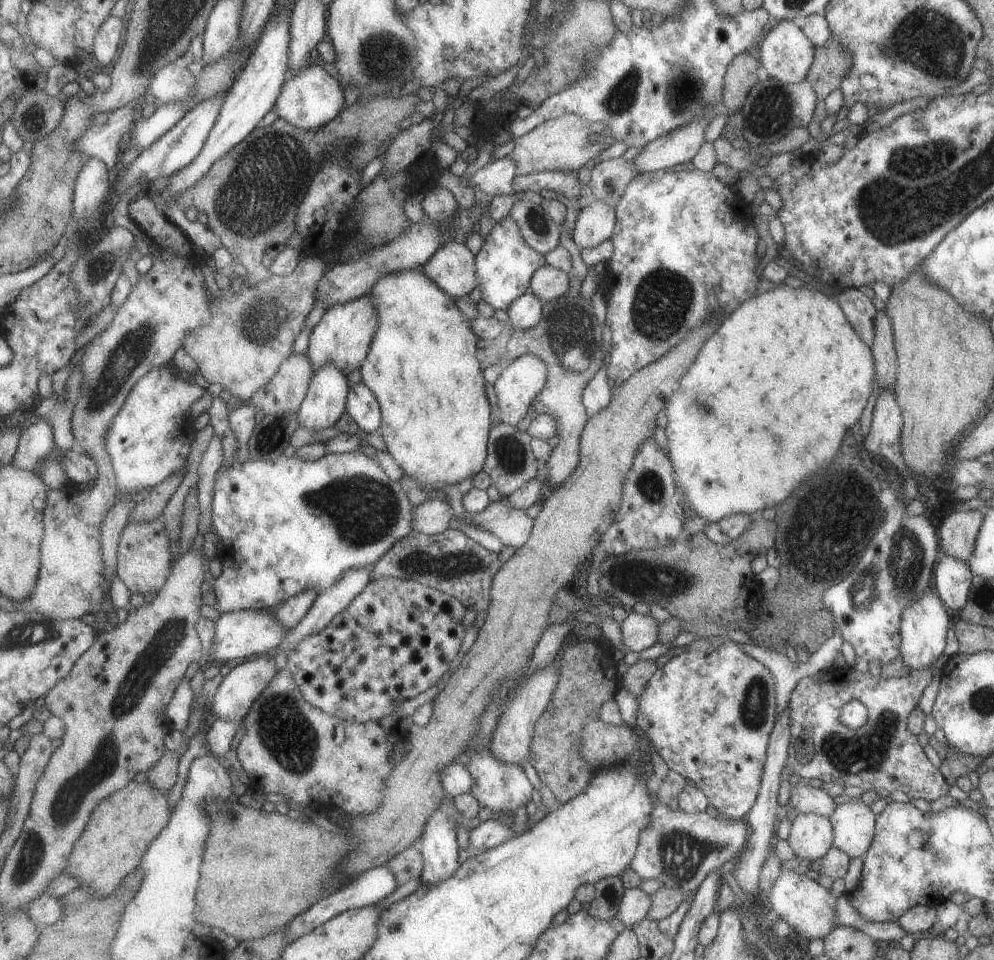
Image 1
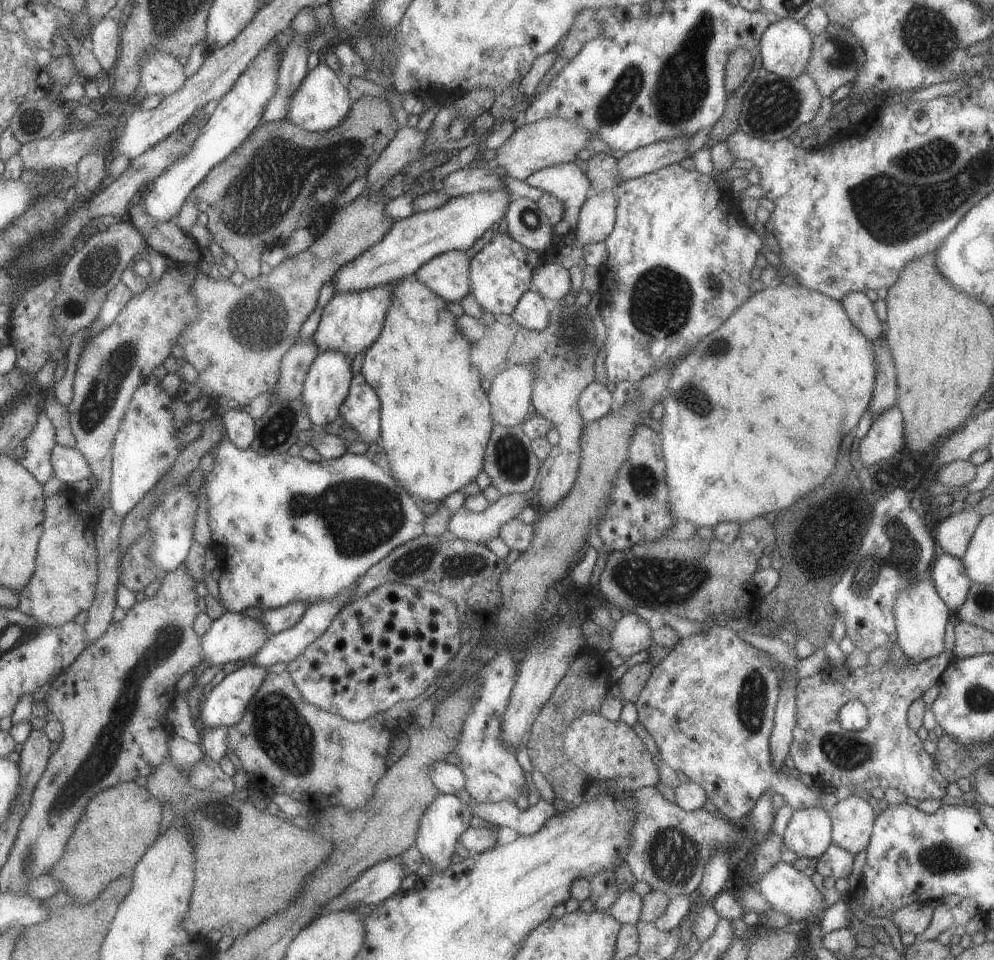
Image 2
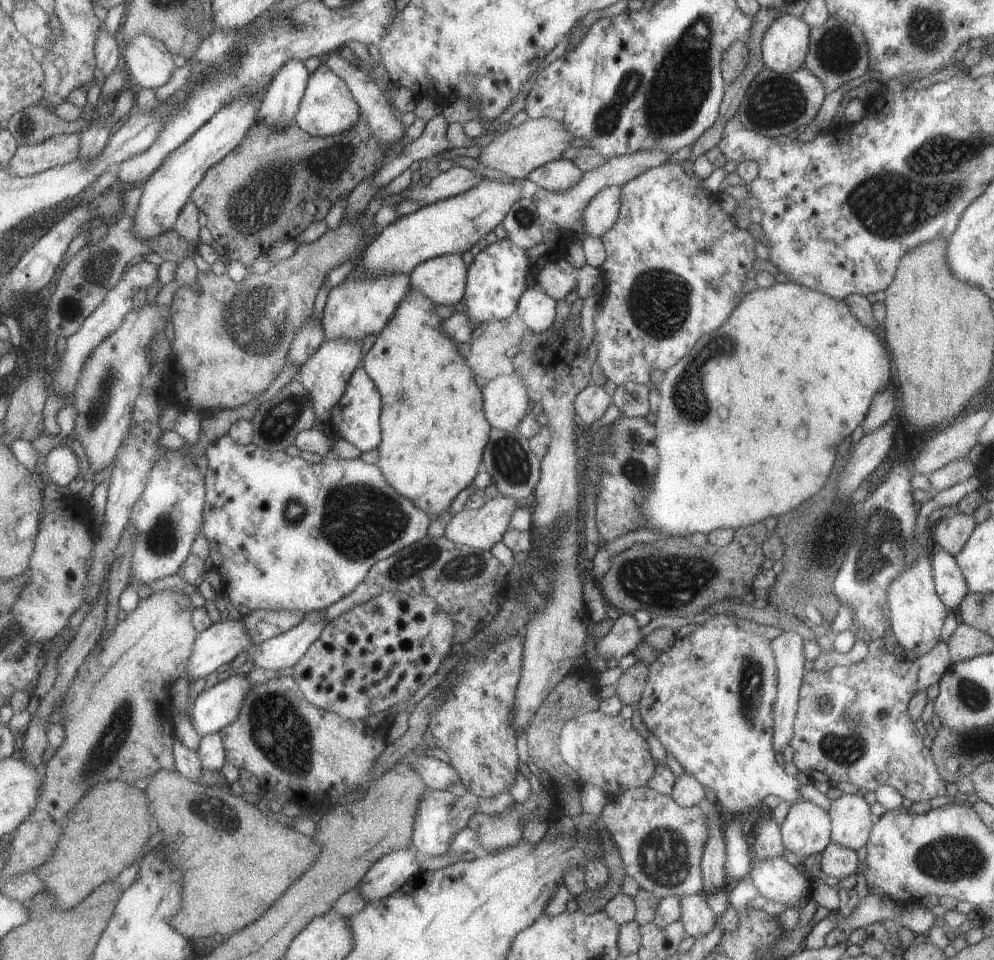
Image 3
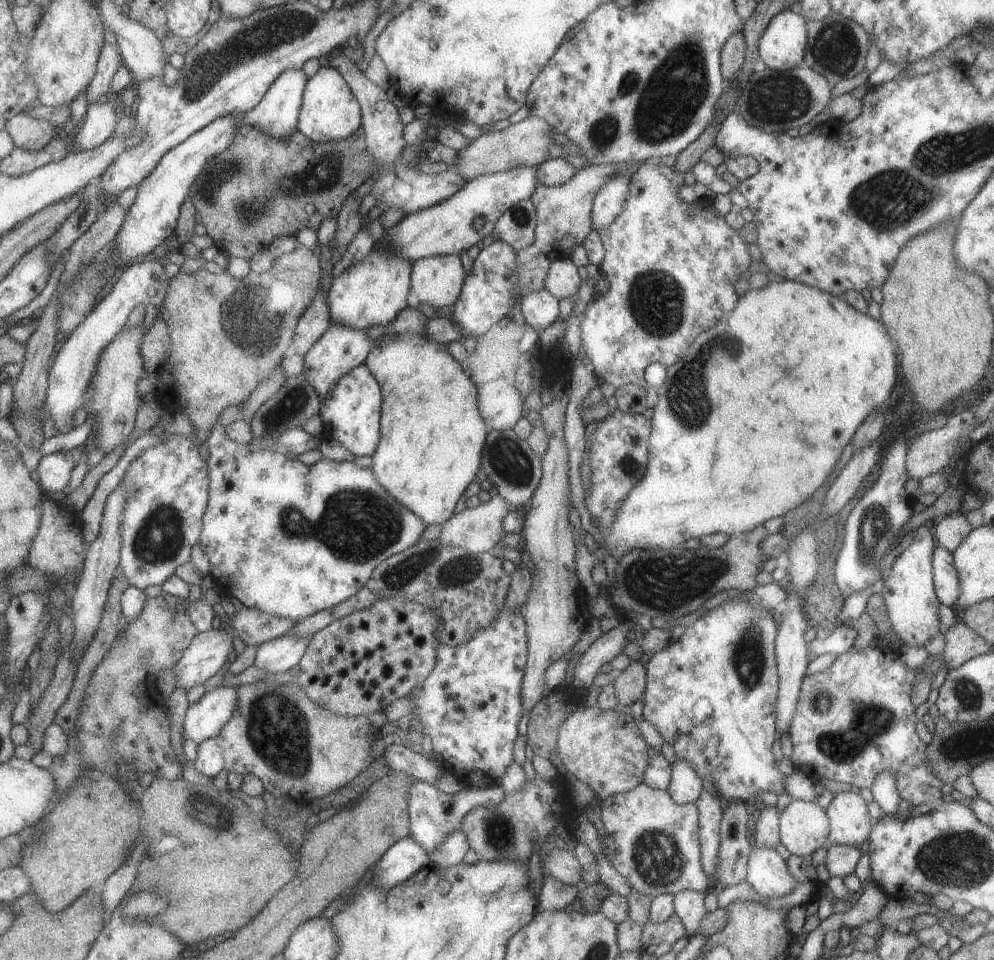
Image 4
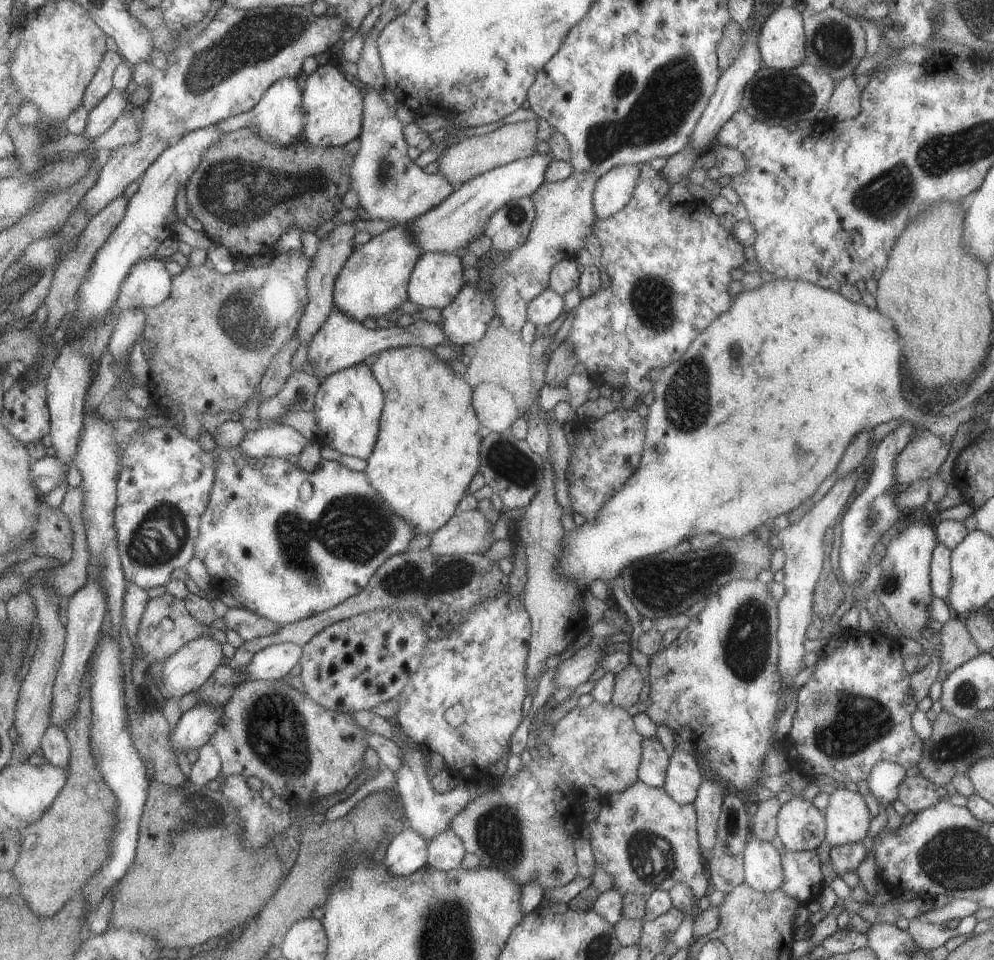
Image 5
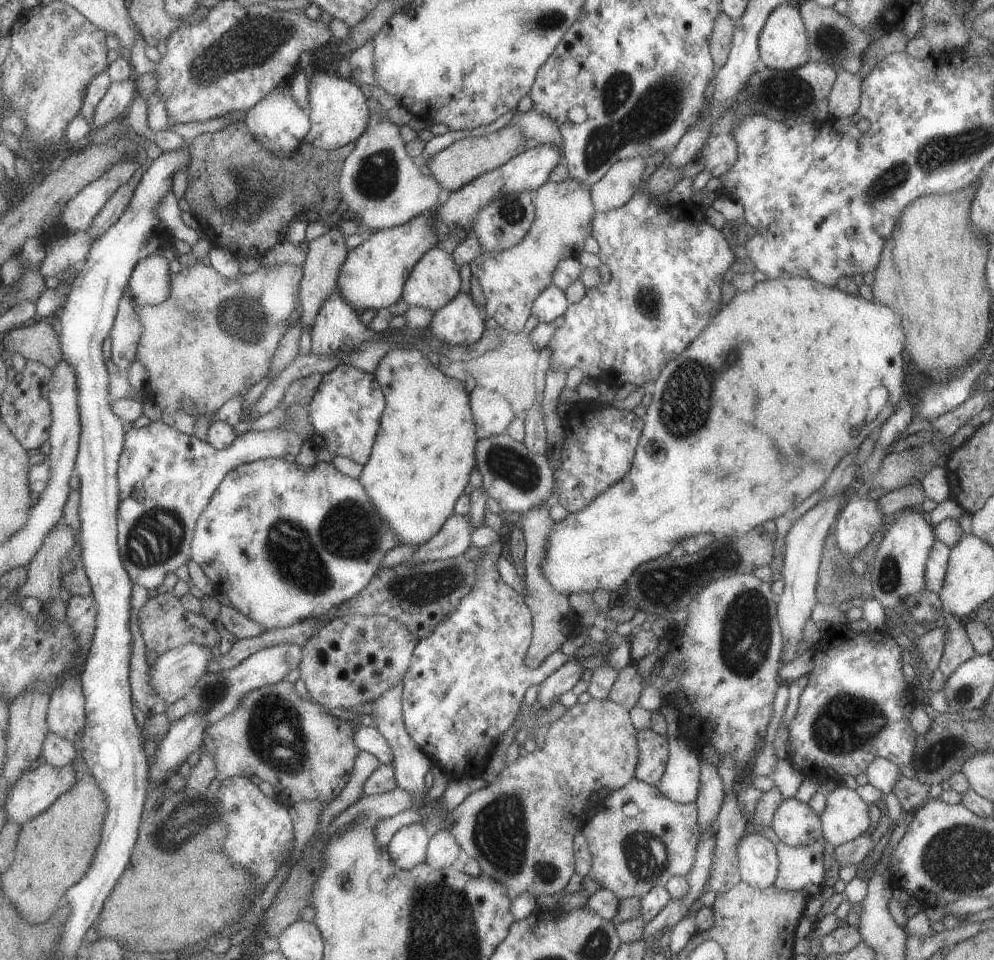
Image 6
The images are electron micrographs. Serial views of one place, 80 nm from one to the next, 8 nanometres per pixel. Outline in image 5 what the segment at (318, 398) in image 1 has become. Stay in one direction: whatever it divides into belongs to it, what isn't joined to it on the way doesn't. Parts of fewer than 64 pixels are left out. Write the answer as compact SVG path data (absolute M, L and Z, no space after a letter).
M332 308L327 320L322 323L321 328L313 335L311 342L307 345L306 360L310 368L307 368L306 372L315 377L321 384L325 377L330 374L346 369L351 365L368 362L371 356L380 350L405 345L419 345L430 348L446 342L446 334L442 326L425 319L415 319L406 328L395 326L391 329L387 327L374 331L363 327L357 321L352 321L346 314Z

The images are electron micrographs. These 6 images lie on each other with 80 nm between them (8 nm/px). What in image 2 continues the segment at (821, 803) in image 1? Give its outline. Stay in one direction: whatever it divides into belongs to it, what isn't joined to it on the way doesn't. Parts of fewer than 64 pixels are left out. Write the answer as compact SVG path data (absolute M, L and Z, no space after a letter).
M727 620L711 621L703 633L680 638L674 644L671 652L651 669L634 702L637 722L653 738L663 762L698 784L715 806L717 814L729 821L749 814L755 801L767 789L780 794L794 811L821 807L821 787L805 787L799 779L785 776L773 768L768 738L774 725L774 708L780 688L770 659L766 652L744 643L737 634L737 628Z

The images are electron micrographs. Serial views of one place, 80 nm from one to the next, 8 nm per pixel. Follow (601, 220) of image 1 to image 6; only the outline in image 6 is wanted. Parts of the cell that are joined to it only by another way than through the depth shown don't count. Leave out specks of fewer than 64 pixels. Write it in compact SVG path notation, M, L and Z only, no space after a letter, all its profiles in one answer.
M643 157L621 159L590 186L595 212L605 212L623 206L644 180L643 169L648 163Z

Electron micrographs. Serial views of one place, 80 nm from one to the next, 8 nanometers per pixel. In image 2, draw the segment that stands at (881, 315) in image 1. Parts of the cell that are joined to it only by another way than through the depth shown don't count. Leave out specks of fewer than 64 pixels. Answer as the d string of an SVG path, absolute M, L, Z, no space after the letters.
M885 329L877 340L873 340L873 352L876 362L874 389L869 408L871 419L882 410L895 405L897 396L897 375L889 345L886 341Z

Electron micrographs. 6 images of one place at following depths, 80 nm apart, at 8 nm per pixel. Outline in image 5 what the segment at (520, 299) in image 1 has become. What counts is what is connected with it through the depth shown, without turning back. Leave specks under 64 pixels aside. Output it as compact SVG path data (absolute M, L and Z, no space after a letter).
M547 288L527 302L526 317L536 327L547 326L559 316L563 308L563 299L556 292Z

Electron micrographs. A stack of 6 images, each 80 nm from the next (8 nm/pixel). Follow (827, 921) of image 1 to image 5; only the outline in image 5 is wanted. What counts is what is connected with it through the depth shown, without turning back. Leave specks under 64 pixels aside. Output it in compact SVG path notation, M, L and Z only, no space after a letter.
M751 836L742 854L744 882L754 891L770 893L780 889L784 876L780 854L769 842Z

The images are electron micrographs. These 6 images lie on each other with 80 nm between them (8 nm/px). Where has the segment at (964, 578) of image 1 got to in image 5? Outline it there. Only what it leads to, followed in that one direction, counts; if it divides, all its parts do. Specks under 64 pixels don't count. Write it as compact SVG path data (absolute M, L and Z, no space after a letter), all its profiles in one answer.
M938 542L930 558L930 589L932 595L945 602L951 584L950 551Z

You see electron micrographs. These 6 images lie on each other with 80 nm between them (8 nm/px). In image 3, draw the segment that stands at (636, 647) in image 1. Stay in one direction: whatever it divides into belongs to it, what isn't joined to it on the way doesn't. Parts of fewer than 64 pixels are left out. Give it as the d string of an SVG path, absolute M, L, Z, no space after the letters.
M620 614L613 621L610 631L595 644L596 654L606 661L633 652L633 648L643 642L639 628L633 614Z

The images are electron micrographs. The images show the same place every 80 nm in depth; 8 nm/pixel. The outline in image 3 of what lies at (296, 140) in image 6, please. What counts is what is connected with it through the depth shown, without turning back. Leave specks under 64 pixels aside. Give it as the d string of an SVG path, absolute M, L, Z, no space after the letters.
M289 59L279 67L261 99L256 118L266 125L282 129L294 120L307 79L303 61Z

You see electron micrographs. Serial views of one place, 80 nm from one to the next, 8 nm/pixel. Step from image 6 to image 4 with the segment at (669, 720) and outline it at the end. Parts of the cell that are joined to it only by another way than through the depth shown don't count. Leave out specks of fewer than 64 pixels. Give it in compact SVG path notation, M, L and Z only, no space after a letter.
M678 759L671 765L670 781L667 792L678 805L694 803L700 795L701 779L685 762Z

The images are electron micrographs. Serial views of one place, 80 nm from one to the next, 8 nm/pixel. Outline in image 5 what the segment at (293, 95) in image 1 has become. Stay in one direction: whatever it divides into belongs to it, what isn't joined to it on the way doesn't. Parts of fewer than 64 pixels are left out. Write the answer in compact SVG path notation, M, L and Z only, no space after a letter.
M318 66L307 75L302 89L302 105L304 125L300 135L316 147L339 146L352 141L361 130L362 100L360 90L335 66Z

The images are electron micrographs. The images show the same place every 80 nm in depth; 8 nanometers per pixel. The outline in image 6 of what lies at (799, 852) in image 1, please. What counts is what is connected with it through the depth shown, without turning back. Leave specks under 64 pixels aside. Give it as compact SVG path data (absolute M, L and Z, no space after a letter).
M794 797L779 803L770 828L779 841L790 847L803 846L823 838L819 815L807 803Z

